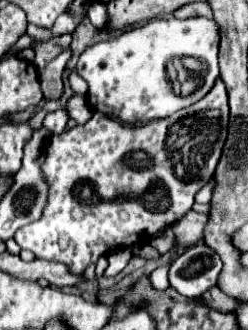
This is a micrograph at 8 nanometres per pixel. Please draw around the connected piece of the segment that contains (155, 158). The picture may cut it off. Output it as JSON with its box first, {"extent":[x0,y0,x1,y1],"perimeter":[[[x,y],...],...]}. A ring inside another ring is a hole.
{"extent":[16,77,228,275],"perimeter":[[[220,77],[210,93],[198,103],[140,127],[122,125],[110,115],[94,113],[88,123],[76,125],[50,139],[44,163],[44,175],[50,183],[48,205],[38,223],[34,221],[16,231],[16,243],[22,249],[32,251],[38,259],[64,263],[70,273],[82,275],[86,267],[96,263],[104,253],[116,247],[144,243],[184,217],[192,209],[196,193],[212,179],[218,159],[222,157],[226,135],[228,95]]]}

